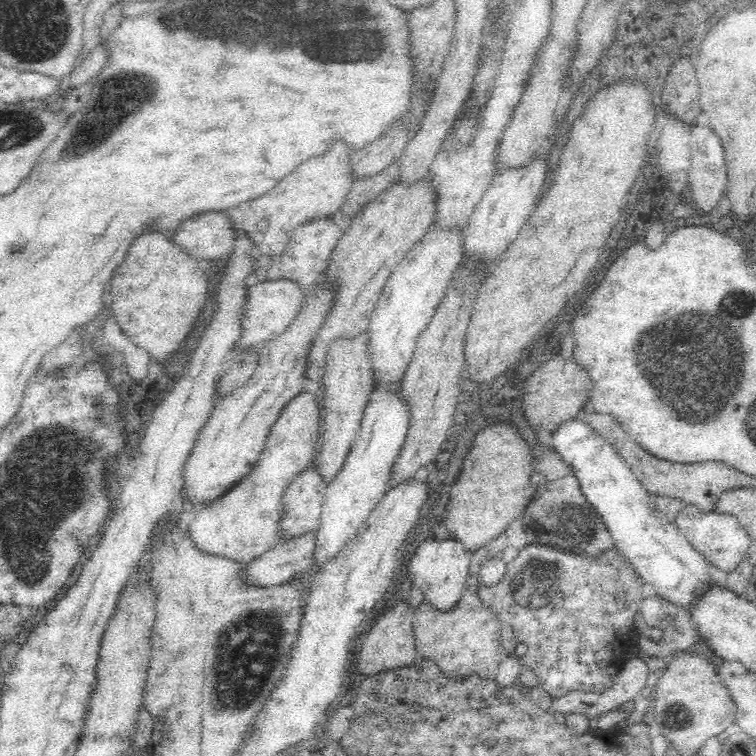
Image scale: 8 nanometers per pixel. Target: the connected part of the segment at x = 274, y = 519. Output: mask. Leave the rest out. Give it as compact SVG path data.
M304 391L285 406L254 468L222 494L197 507L196 517L185 528L196 550L208 557L222 556L250 564L286 541L281 524L286 514L284 492L290 480L314 458L318 448L316 432L322 431L321 409L320 397Z

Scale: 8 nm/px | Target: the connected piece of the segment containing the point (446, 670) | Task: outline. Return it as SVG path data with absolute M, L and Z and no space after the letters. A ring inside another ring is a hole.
M467 590L461 604L452 613L439 613L426 601L422 601L415 609L413 633L418 664L434 664L446 681L468 680L470 676L486 680L496 678L500 662L498 624L494 622L494 618L490 618L490 614L486 614L486 607L477 593Z

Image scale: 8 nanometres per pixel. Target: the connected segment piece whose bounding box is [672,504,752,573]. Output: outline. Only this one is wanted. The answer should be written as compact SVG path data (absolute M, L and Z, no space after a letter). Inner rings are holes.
M684 504L683 509L672 519L672 522L696 549L708 552L705 556L712 565L726 573L728 570L734 570L738 562L747 557L748 548L752 544L752 538L746 534L742 524L732 514L700 511L695 505Z

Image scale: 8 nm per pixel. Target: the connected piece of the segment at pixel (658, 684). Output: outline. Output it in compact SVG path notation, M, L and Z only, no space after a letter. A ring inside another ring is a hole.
M677 651L669 658L671 659L670 665L666 666L666 668L662 670L661 676L652 682L654 690L656 690L656 694L653 694L652 697L652 700L656 700L656 702L652 702L652 706L656 706L656 718L658 718L658 722L660 722L662 734L678 748L678 752L686 754L686 750L694 750L696 746L704 744L710 736L716 736L716 734L720 734L722 730L726 730L726 728L734 722L734 712L736 712L736 710L734 710L734 701L730 691L718 675L716 666L708 663L693 651ZM672 712L674 712L674 716L676 716L676 714L680 714L680 716L684 714L684 716L686 716L686 722L684 722L682 726L678 726L678 724L674 724L676 718L672 718L672 724L668 724L668 720L666 720L664 716L670 716Z

